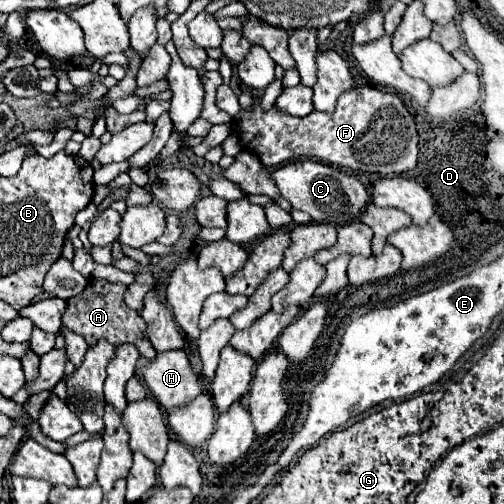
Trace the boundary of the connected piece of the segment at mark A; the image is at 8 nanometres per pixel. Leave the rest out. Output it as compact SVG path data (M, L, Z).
M90 280L88 286L80 294L66 300L66 310L62 314L62 322L64 322L64 326L72 328L74 332L80 332L90 346L96 344L96 340L100 340L100 338L106 338L114 346L128 342L128 344L136 344L138 352L142 356L146 356L148 360L152 360L156 356L156 350L152 348L152 344L146 336L146 324L136 310L132 310L124 304L122 296L124 296L124 284L120 284L120 282L114 284L108 280Z

